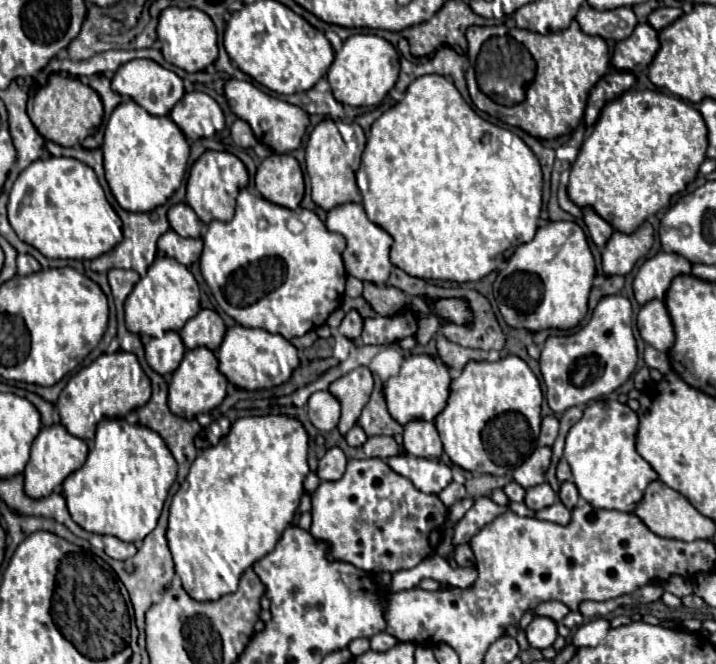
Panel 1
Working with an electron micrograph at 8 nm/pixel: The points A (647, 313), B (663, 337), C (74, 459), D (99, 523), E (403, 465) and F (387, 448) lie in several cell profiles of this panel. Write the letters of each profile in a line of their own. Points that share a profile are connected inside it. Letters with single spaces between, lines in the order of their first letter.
A B
C
D
E
F

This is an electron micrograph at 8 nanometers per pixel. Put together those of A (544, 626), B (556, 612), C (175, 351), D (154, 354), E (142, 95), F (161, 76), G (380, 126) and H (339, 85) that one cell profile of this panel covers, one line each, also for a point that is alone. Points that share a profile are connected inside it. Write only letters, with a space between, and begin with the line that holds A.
A
B
C D
E F
G
H

